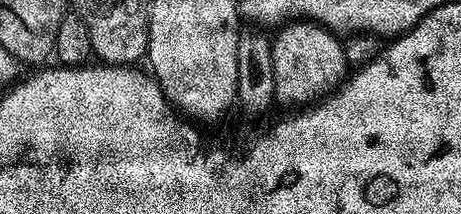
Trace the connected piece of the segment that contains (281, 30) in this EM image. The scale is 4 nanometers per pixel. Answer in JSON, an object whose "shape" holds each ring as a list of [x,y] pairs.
{"shape":[[[294,18],[276,29],[277,36],[273,41],[273,65],[275,66],[276,99],[293,106],[305,106],[318,98],[334,91],[346,79],[347,61],[345,58],[345,45],[339,39],[338,33],[330,32],[324,24],[316,20]]]}

